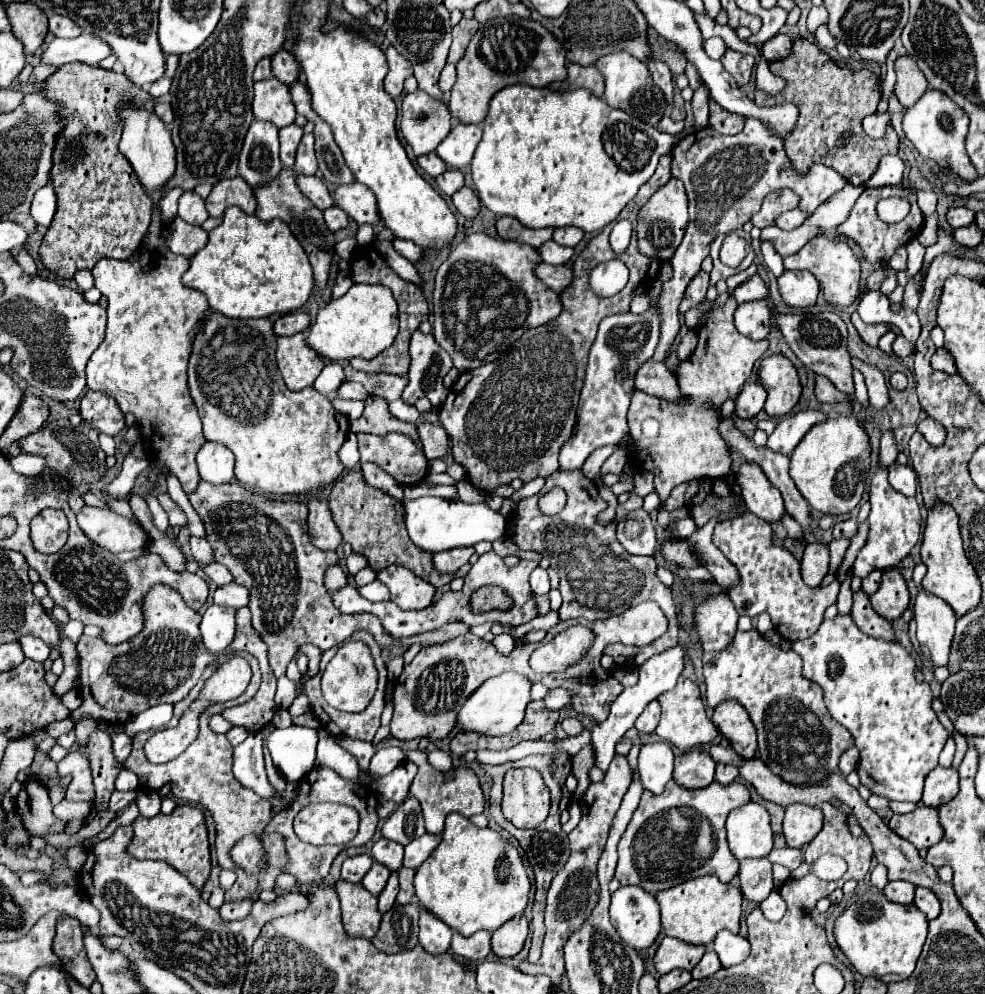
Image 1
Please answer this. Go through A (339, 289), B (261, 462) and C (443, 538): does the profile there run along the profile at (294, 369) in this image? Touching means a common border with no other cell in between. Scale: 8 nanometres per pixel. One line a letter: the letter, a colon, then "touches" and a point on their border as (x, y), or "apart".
A: apart
B: touches (281, 374)
C: apart

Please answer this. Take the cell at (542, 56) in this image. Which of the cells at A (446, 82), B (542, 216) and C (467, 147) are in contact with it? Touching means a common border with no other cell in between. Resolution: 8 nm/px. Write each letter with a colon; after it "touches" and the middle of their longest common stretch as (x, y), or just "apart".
A: touches (455, 79)
B: touches (507, 86)
C: touches (470, 123)

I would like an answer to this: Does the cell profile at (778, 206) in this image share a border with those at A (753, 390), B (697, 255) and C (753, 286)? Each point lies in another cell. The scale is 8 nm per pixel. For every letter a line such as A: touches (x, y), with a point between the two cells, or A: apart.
A: apart
B: touches (774, 191)
C: apart

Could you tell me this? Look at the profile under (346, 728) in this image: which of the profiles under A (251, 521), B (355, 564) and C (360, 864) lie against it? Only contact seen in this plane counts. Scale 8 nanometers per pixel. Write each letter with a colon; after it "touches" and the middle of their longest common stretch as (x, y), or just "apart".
A: touches (370, 634)
B: apart
C: apart

